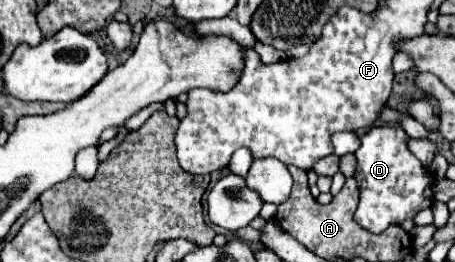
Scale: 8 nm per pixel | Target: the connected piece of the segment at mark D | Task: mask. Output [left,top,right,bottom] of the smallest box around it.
[354,125,434,233]

